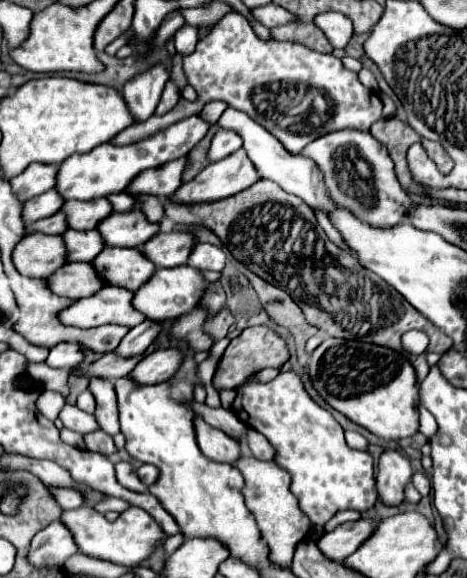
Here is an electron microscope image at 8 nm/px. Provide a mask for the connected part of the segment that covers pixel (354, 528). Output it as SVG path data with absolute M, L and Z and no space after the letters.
M358 520L358 522L346 522L338 526L332 532L326 532L318 542L318 550L324 552L326 558L340 562L348 554L352 554L374 530L374 524L370 520Z

